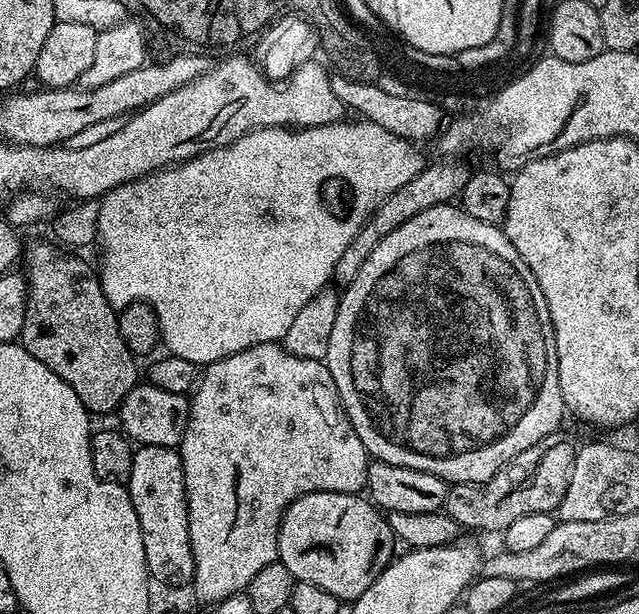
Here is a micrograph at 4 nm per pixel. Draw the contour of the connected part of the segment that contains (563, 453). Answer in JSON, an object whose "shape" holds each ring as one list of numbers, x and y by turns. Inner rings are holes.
{"shape":[[557,432,538,440,526,452,518,452,497,474,485,482,457,482,449,485,443,513,468,530,496,530,503,532,521,516,533,512,552,514,559,511,562,496,566,496,566,484,570,484,570,472,576,459,577,443,572,443]]}

